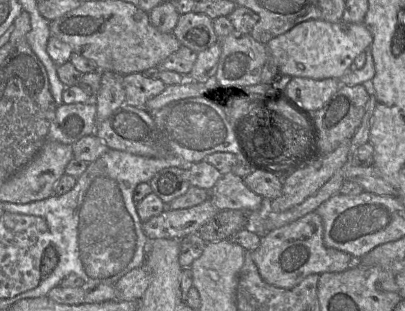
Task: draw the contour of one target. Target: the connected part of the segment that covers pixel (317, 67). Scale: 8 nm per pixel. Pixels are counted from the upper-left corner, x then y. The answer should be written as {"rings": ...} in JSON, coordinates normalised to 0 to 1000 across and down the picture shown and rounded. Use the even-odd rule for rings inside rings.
{"rings":[[[746,74],[709,90],[659,141],[691,235],[719,248],[780,257],[840,254],[864,228],[864,209],[894,167],[916,151],[921,119],[899,77],[854,74]]]}

